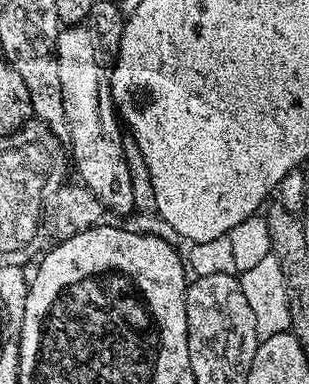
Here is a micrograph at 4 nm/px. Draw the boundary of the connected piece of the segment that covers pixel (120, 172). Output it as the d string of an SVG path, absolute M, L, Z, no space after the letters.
M85 25L59 29L58 67L60 92L64 96L64 116L70 129L68 154L72 162L74 158L74 166L82 177L78 177L81 185L90 190L103 211L119 216L134 213L132 176L128 176L128 164L122 151L124 130L114 109L110 83L98 60L96 39Z

